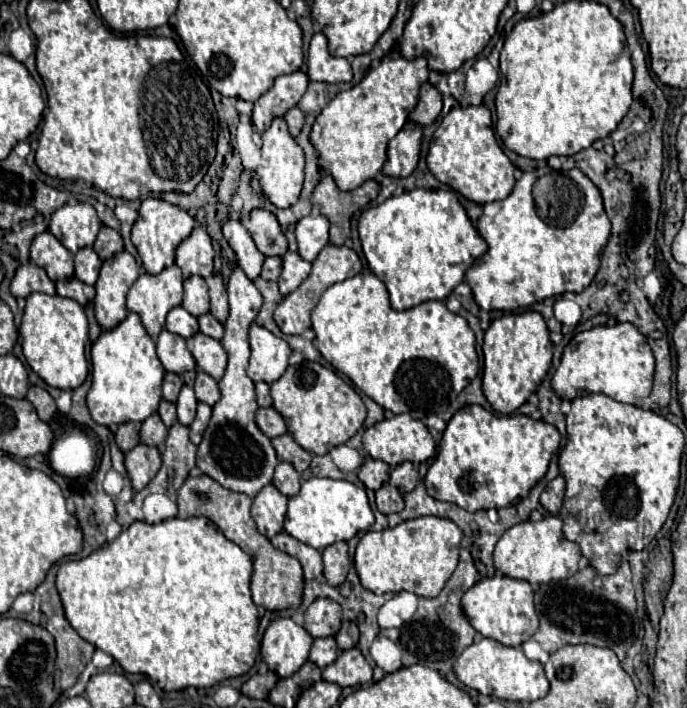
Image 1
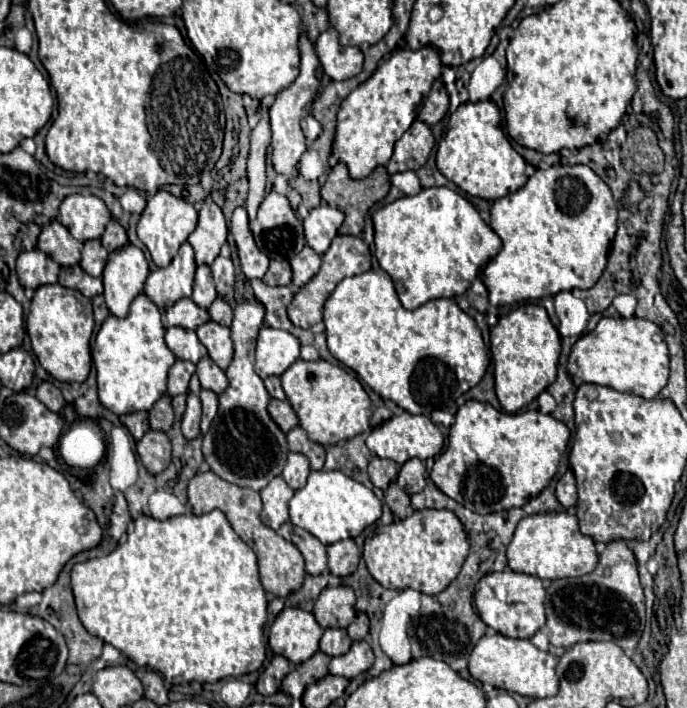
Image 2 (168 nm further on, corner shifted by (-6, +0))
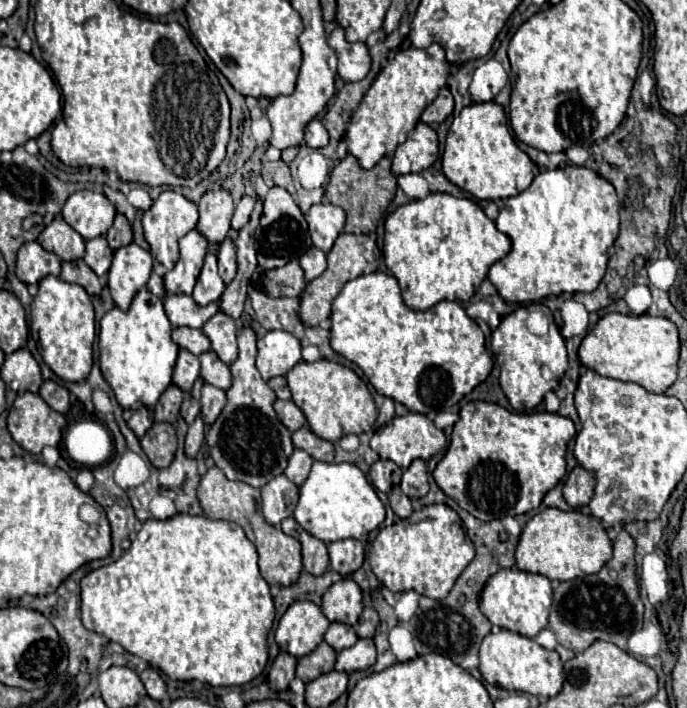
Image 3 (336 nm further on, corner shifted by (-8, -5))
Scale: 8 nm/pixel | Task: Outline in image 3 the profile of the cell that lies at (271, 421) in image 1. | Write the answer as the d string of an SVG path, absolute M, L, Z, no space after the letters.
M276 401L274 403L274 409L276 409L276 415L278 419L290 429L290 431L296 431L300 429L302 425L306 425L306 417L304 413L294 405L294 401Z

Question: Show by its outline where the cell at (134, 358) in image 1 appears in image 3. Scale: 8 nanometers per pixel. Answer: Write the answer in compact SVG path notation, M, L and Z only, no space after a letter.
M140 289L128 311L112 307L100 321L98 347L100 369L114 389L122 409L138 409L156 405L158 397L172 383L172 369L178 357L178 345L170 337L172 325L166 317L162 301L148 289Z

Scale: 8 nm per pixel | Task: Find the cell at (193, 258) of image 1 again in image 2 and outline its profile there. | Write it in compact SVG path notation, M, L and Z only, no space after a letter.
M206 200L198 214L200 214L198 226L190 234L188 242L194 248L196 264L210 266L216 260L216 256L220 254L222 244L226 242L228 228L226 228L226 220L222 216L222 210L212 200Z

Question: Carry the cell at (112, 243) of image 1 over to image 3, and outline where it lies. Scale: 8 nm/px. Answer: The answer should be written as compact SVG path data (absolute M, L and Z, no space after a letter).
M120 213L116 215L114 225L108 231L106 239L108 239L108 245L114 251L120 249L120 247L124 247L124 245L128 245L128 243L132 243L132 227L130 227L130 223L128 223L128 219L124 215L120 215Z

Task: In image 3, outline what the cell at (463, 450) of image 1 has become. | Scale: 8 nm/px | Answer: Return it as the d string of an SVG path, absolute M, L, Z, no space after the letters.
M472 401L460 409L460 419L454 425L448 451L432 475L448 497L480 521L520 515L540 507L544 495L566 475L566 449L574 435L574 423L558 413L514 413L496 403Z

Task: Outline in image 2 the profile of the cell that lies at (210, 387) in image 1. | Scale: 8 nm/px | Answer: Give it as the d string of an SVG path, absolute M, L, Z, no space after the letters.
M208 356L202 358L196 364L196 374L200 378L202 388L206 388L206 390L212 390L216 394L222 394L228 388L228 378L226 378L224 370L220 370Z

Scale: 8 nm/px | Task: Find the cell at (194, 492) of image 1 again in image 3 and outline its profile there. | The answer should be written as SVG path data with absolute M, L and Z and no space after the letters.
M210 467L208 473L202 477L200 487L198 487L198 501L204 509L204 513L210 519L224 519L224 521L234 521L238 523L246 537L256 545L258 557L260 557L260 573L266 579L268 585L282 585L288 587L292 585L300 571L302 571L302 553L300 553L300 543L294 537L284 535L280 527L268 525L260 513L260 489L254 489L248 483L242 481L228 481L224 477L224 471L218 467Z

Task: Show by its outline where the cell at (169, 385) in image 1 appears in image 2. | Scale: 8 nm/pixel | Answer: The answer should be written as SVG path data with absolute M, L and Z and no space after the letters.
M176 360L176 364L168 372L168 396L174 398L178 394L186 394L188 382L190 382L190 376L194 374L194 370L196 370L196 366L192 362Z

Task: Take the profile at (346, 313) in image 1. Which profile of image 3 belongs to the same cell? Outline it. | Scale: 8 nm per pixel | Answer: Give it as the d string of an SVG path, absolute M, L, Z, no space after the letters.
M374 271L348 281L332 303L330 319L332 349L356 363L380 395L386 395L406 405L410 411L422 415L432 411L450 411L492 371L492 357L486 351L484 333L474 319L468 319L464 307L458 301L440 301L428 311L412 311L402 301L396 277L384 271Z

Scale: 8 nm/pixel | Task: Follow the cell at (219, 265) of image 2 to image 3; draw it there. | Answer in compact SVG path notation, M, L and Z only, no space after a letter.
M226 237L220 245L218 269L220 269L220 277L224 279L226 285L236 277L236 245L230 237Z

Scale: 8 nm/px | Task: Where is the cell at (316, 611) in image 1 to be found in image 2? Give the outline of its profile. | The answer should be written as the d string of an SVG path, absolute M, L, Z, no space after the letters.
M348 586L324 588L314 602L314 618L322 628L346 628L356 616L354 604L356 598L352 588Z

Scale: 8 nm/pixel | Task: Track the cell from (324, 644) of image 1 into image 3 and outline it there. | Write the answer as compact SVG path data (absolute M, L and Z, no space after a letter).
M334 621L334 623L330 623L330 627L324 635L324 641L330 647L334 647L336 651L342 651L346 647L352 647L358 641L358 637L356 637L356 631L352 625L344 625L344 623Z

